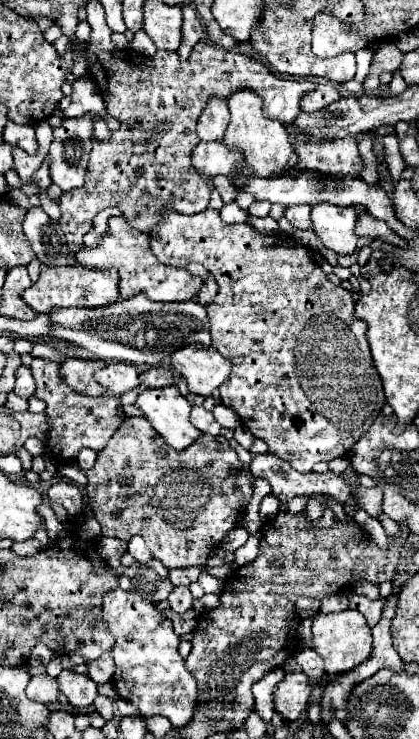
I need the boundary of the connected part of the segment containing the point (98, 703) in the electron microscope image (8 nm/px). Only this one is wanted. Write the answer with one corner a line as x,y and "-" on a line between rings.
99,695
99,697
95,699
95,703
93,703
93,705
95,705
95,711
97,711
97,713
104,717
104,719
108,722
113,718
112,705
114,702
115,700
112,698
107,699
107,697
101,697
101,695

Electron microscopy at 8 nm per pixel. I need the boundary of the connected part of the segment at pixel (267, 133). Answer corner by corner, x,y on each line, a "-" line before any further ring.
241,89
241,91
235,91
227,103
229,103
229,113
231,113
231,123
225,131
223,143
227,143
229,149
239,149
245,159
243,171
233,175
231,183
241,185
249,177
281,175
285,169
293,169
297,165
299,159
293,151
293,145
287,139
287,135
289,135
287,129
283,127
283,123
263,117
263,101
259,95
255,95
249,89

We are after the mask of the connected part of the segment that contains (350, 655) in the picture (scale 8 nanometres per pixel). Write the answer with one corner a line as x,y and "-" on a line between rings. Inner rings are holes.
359,611
317,613
313,617
313,649
323,657
325,671
329,675
339,675
371,657
371,627

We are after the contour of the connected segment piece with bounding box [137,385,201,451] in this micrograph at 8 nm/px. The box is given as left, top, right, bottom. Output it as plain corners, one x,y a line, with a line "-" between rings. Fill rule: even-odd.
175,385
143,391
137,399
137,407
151,421
155,431
177,451
187,449
201,435
189,421
189,401

